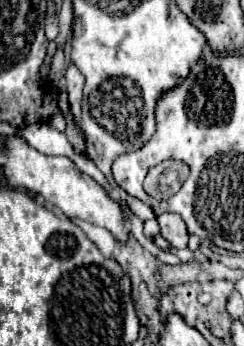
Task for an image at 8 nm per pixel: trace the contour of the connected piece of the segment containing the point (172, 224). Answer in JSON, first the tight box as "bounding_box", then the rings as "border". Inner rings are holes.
{"bounding_box":[158,213,189,249],"border":[[[164,213],[158,217],[162,237],[174,247],[174,249],[186,249],[189,241],[188,229],[184,221],[176,213]]]}

